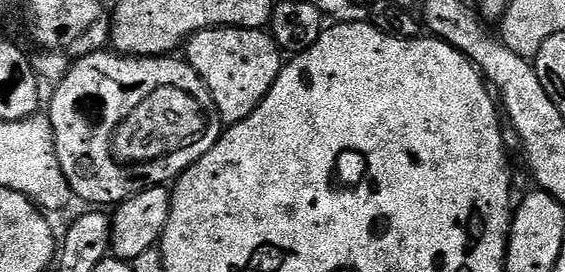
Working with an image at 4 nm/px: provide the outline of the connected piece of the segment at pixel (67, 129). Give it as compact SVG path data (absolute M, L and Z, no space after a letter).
M109 49L93 51L90 55L83 56L78 63L76 60L61 82L52 88L53 96L50 99L48 96L47 99L47 107L49 103L47 114L49 123L53 127L55 149L59 157L61 172L67 177L73 194L78 200L86 199L89 205L105 205L101 203L116 205L122 203L127 197L131 197L136 191L140 191L142 187L172 184L182 171L187 170L195 161L199 161L199 157L203 157L203 153L207 153L207 149L211 149L211 145L215 145L215 141L221 136L223 130L221 116L217 113L215 101L211 97L207 85L199 77L199 73L195 73L195 69L189 66L188 62L182 61L180 58L178 58L179 60L173 58L177 57L126 57Z

